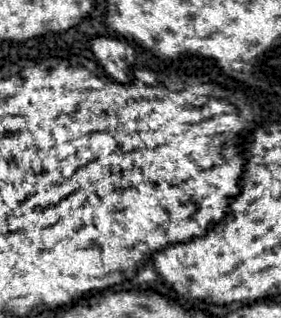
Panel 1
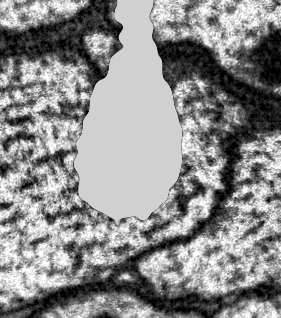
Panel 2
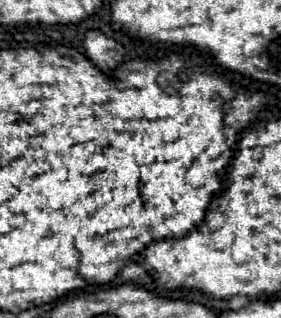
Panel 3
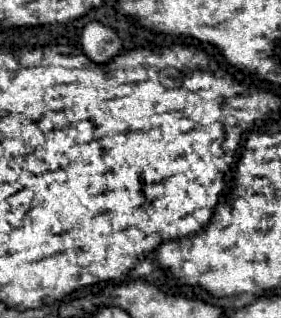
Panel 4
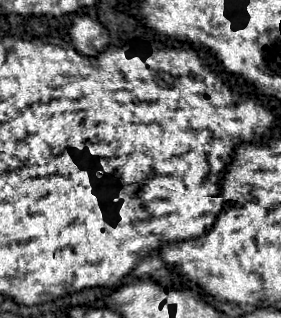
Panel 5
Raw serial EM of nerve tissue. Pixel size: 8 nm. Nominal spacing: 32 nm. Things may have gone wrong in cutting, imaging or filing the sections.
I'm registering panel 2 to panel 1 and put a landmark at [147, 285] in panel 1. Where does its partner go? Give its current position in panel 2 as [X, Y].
[119, 287]

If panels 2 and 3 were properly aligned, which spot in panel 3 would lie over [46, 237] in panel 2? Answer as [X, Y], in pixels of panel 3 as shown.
[46, 234]

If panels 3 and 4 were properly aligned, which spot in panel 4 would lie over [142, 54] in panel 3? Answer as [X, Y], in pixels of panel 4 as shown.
[144, 50]

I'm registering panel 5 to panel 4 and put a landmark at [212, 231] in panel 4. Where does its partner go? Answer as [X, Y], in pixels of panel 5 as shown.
[213, 237]

